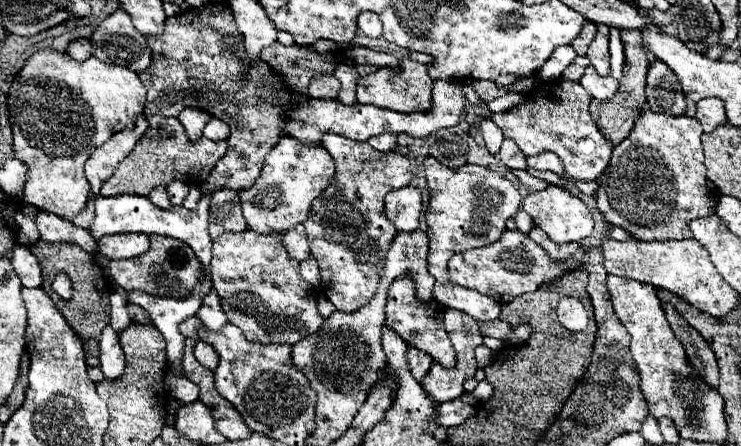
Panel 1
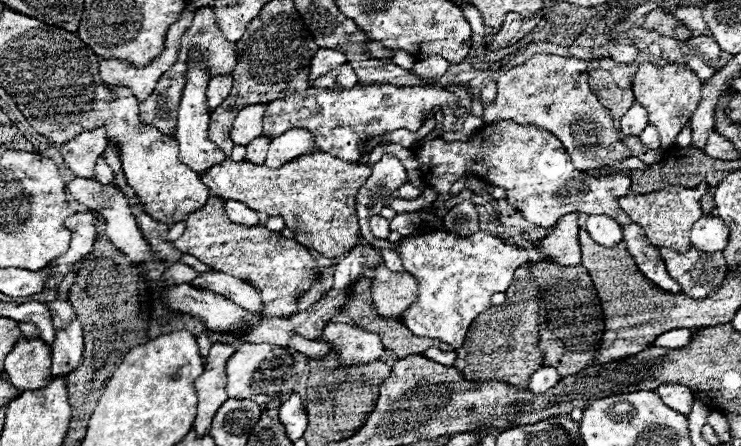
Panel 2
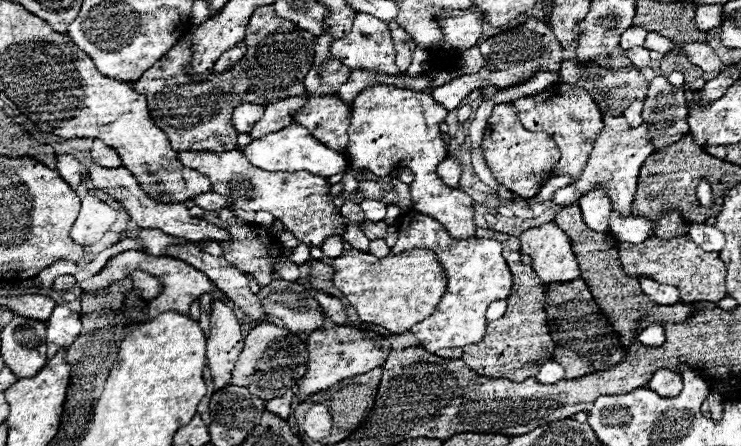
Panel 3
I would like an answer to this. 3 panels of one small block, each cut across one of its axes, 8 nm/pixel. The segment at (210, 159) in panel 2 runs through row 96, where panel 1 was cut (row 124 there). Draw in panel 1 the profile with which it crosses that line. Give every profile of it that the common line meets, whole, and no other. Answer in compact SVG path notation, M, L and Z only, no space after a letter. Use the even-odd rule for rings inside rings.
M184 108L184 110L180 112L178 120L182 122L188 138L196 142L198 138L202 138L202 130L204 130L206 122L210 120L210 114L202 112L202 110L196 110L196 108Z

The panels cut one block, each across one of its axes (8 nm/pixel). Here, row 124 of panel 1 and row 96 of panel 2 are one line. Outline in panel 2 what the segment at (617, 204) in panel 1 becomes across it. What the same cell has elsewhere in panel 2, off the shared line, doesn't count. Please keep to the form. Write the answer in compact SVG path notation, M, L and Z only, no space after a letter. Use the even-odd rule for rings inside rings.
M642 62L636 76L634 76L632 90L634 90L636 102L646 106L648 116L650 116L650 124L658 128L661 148L664 150L676 145L677 135L680 134L682 126L688 124L690 114L696 110L696 106L702 98L702 82L686 64L656 66L650 62Z

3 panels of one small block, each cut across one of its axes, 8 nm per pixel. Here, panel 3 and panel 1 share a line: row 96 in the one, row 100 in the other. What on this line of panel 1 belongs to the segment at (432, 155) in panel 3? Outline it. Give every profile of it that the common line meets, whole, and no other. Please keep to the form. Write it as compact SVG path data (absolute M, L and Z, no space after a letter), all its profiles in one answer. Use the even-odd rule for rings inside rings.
M410 58L398 60L396 66L378 68L372 74L360 76L358 88L356 88L356 102L358 104L372 104L378 108L394 110L394 112L428 112L432 108L432 86L434 78L430 78L428 68L420 62L414 62Z

